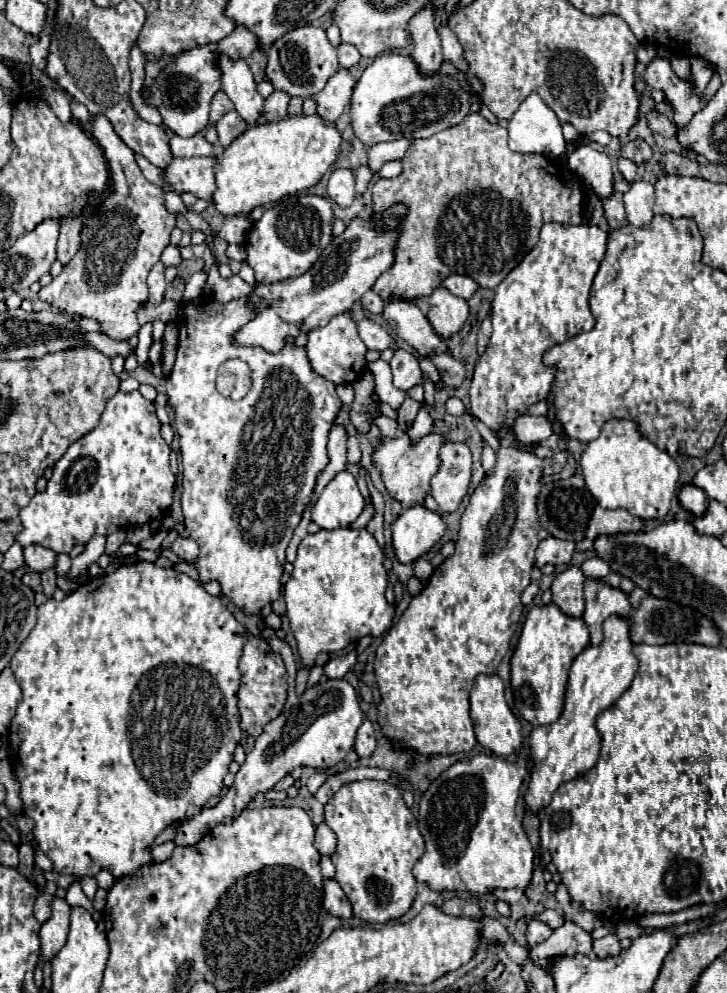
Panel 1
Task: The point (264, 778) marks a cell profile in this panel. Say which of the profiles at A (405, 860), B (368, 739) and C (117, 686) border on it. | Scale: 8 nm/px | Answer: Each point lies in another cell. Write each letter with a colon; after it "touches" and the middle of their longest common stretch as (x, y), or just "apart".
A: apart
B: touches (356, 733)
C: touches (192, 816)

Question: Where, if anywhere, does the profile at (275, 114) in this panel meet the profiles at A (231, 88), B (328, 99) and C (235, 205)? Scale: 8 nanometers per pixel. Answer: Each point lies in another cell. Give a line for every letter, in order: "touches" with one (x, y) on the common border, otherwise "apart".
A: touches (263, 110)
B: apart
C: touches (273, 121)

